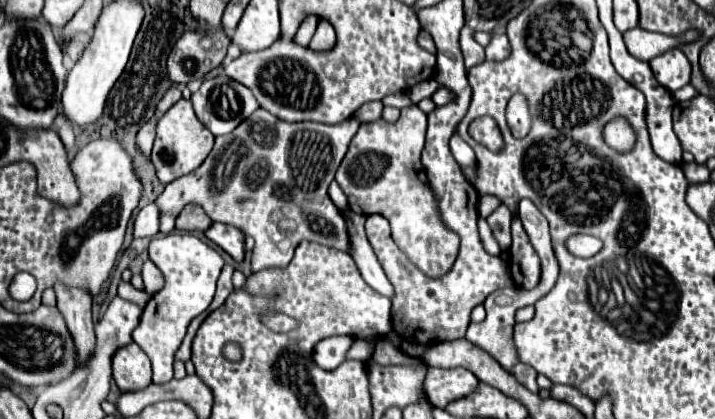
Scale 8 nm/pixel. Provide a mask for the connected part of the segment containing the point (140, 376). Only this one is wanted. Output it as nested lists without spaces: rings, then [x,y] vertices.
[[[128,344],[120,348],[112,358],[114,382],[118,384],[120,392],[140,390],[152,382],[152,368],[148,356],[142,352],[138,344]]]

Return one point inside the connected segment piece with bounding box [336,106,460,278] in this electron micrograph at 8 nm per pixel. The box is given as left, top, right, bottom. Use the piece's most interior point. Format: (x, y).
(381, 173)

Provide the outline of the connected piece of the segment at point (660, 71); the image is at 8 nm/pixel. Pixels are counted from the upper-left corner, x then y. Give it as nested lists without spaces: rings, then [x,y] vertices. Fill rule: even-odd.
[[[678,48],[666,52],[666,56],[658,56],[656,60],[650,60],[650,68],[656,72],[656,80],[664,88],[682,88],[690,82],[688,58]]]

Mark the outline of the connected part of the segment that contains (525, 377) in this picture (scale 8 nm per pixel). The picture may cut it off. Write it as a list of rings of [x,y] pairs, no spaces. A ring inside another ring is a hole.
[[[516,364],[516,366],[512,368],[512,374],[514,374],[516,380],[518,380],[520,384],[524,384],[530,392],[538,392],[538,386],[536,386],[536,376],[538,376],[538,372],[536,372],[532,366],[528,366],[528,364]]]

